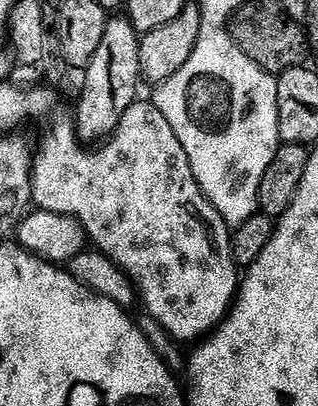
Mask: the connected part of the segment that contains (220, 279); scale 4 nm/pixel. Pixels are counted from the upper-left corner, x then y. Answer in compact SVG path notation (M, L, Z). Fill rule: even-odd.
M142 101L133 102L132 105L123 113L122 121L118 124L115 131L108 136L109 143L102 145L98 151L88 151L83 144L77 140L78 128L75 126L74 120L61 119L49 131L49 136L41 143L41 151L39 150L33 157L33 200L40 210L55 211L60 215L71 215L80 220L81 227L84 228L88 242L92 244L96 250L104 252L105 255L110 255L125 271L128 271L130 276L135 280L136 286L141 287L146 292L143 299L146 305L148 314L157 322L159 322L171 337L178 342L200 340L202 337L208 336L214 329L220 327L225 320L225 316L229 314L230 310L225 303L232 308L233 300L225 299L225 293L237 298L239 290L239 268L233 259L233 236L231 234L231 227L228 227L226 216L219 213L219 209L215 209L215 205L203 193L203 189L197 183L195 173L191 169L191 161L187 157L187 153L183 149L181 139L175 133L175 129L171 125L171 121L167 121L167 117L163 117L161 110L157 108L156 102L149 101L149 103L142 103ZM176 279L186 279L189 283L206 283L209 289L206 291L165 291L165 286L168 283L173 283ZM212 289L223 289L221 295L214 293Z

